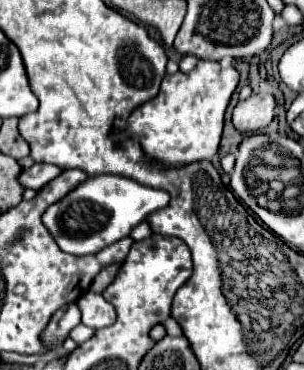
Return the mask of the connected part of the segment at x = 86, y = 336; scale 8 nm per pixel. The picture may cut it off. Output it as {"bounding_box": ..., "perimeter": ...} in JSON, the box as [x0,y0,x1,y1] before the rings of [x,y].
{"bounding_box":[69,323,95,344],"perimeter":[[[83,323],[77,325],[71,330],[69,336],[78,344],[89,340],[95,333],[95,330],[85,326]]]}

